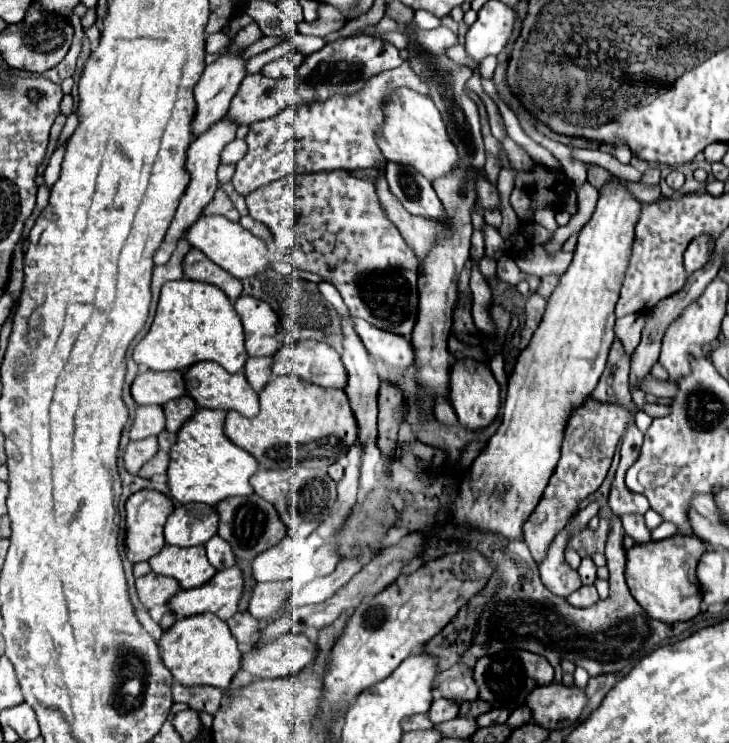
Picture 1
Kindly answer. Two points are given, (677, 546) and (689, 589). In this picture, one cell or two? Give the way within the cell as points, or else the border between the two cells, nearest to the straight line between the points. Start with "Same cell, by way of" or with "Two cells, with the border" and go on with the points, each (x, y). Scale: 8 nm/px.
Same cell, by way of (671, 569)

